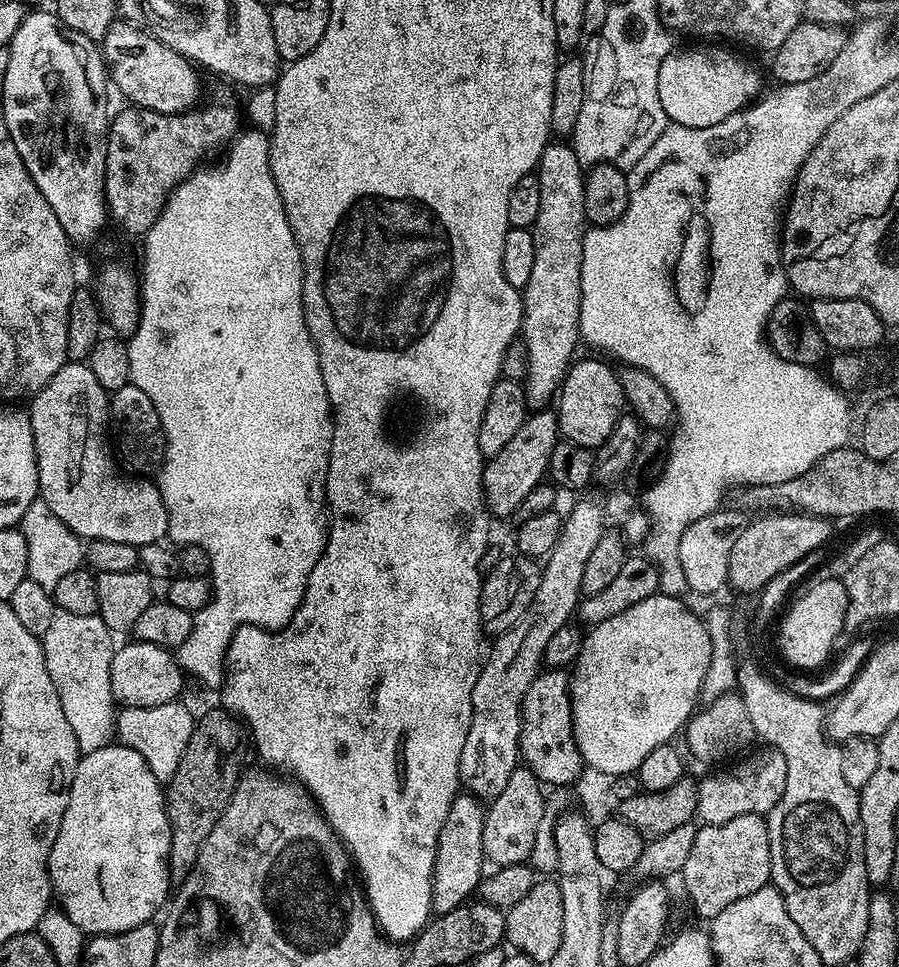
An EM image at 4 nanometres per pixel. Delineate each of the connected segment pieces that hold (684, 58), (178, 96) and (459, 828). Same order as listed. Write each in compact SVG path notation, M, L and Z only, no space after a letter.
M720 46L669 52L658 70L658 99L669 121L687 128L714 126L748 107L761 95L760 76L744 60L735 60Z
M117 22L102 41L102 55L111 83L129 105L153 108L162 114L188 112L201 103L197 65L131 22Z
M458 794L446 814L446 822L442 822L442 830L438 834L438 846L434 858L434 874L432 875L432 910L433 913L449 912L465 903L468 896L477 891L481 880L486 875L486 861L484 859L484 847L482 846L482 826L486 808L481 801L471 794Z

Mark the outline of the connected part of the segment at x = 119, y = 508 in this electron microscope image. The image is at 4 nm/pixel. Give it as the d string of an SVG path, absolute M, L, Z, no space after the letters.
M65 362L58 370L58 374L54 374L54 378L50 378L48 385L31 397L30 404L32 404L32 408L30 407L30 415L32 429L34 430L34 450L36 451L36 461L38 462L39 499L44 500L46 506L50 506L50 510L54 510L54 514L58 514L58 518L62 518L62 522L66 522L66 526L70 526L70 530L75 536L81 537L85 541L126 542L127 544L133 544L136 549L139 549L144 544L161 543L168 534L166 502L162 502L162 494L153 481L151 484L148 480L139 480L141 477L136 474L127 476L126 473L120 472L119 466L116 465L116 460L112 457L111 450L108 449L108 442L110 446L109 397L109 392L102 386L98 386L98 378L94 378L94 374L90 374L87 363L84 362Z

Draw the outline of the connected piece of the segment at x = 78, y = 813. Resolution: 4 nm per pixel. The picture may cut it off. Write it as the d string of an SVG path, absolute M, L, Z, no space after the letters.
M113 742L107 744L102 750L85 752L78 762L78 770L74 774L74 782L70 786L70 802L66 802L66 814L62 814L62 826L58 826L58 838L54 838L54 850L50 850L48 859L48 873L52 879L52 891L55 903L60 911L66 913L70 922L78 926L85 934L92 936L113 936L126 930L134 930L138 926L149 923L156 911L165 907L170 896L170 873L168 870L168 855L170 854L170 822L168 821L168 805L166 792L162 781L146 766L146 758L138 754L138 750L130 750L124 744Z

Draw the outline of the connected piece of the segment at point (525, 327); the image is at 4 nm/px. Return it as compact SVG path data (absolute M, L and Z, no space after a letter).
M549 142L542 150L542 158L536 163L534 175L538 178L538 186L542 186L542 195L538 218L531 226L534 266L530 282L526 282L522 290L524 313L519 335L526 346L528 359L528 369L522 381L524 397L528 400L529 409L544 410L553 403L564 373L577 355L576 344L581 343L580 275L582 242L586 231L586 168L578 162L571 143Z

